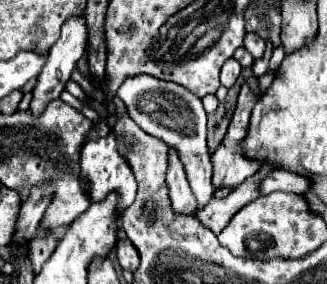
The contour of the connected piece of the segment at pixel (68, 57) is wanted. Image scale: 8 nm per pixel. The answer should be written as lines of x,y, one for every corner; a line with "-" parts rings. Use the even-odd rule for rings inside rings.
70,18
64,26
62,26
62,36
58,38
58,42
52,46
46,64
42,68
42,72
36,76
36,86
32,90
32,102
30,102
30,112
32,116
40,116
44,112
44,106
56,98
60,98
66,82
70,80
72,70
76,68
76,62
84,56
86,50
86,40
88,40
88,32
86,32
86,22
84,18

